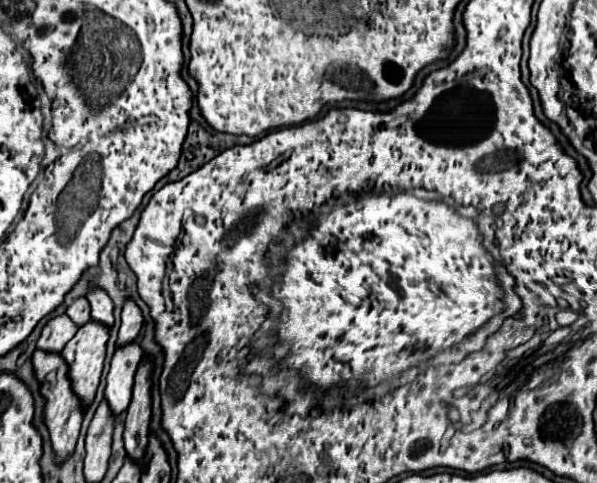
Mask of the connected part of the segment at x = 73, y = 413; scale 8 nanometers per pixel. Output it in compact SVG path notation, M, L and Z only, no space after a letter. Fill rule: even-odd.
M35 350L31 362L33 362L35 378L41 384L41 396L45 398L43 420L51 436L51 448L55 452L53 460L59 464L59 462L65 462L75 452L83 414L79 414L79 404L75 404L75 394L71 394L71 386L67 382L67 366L63 368L61 354L43 354L43 350Z

